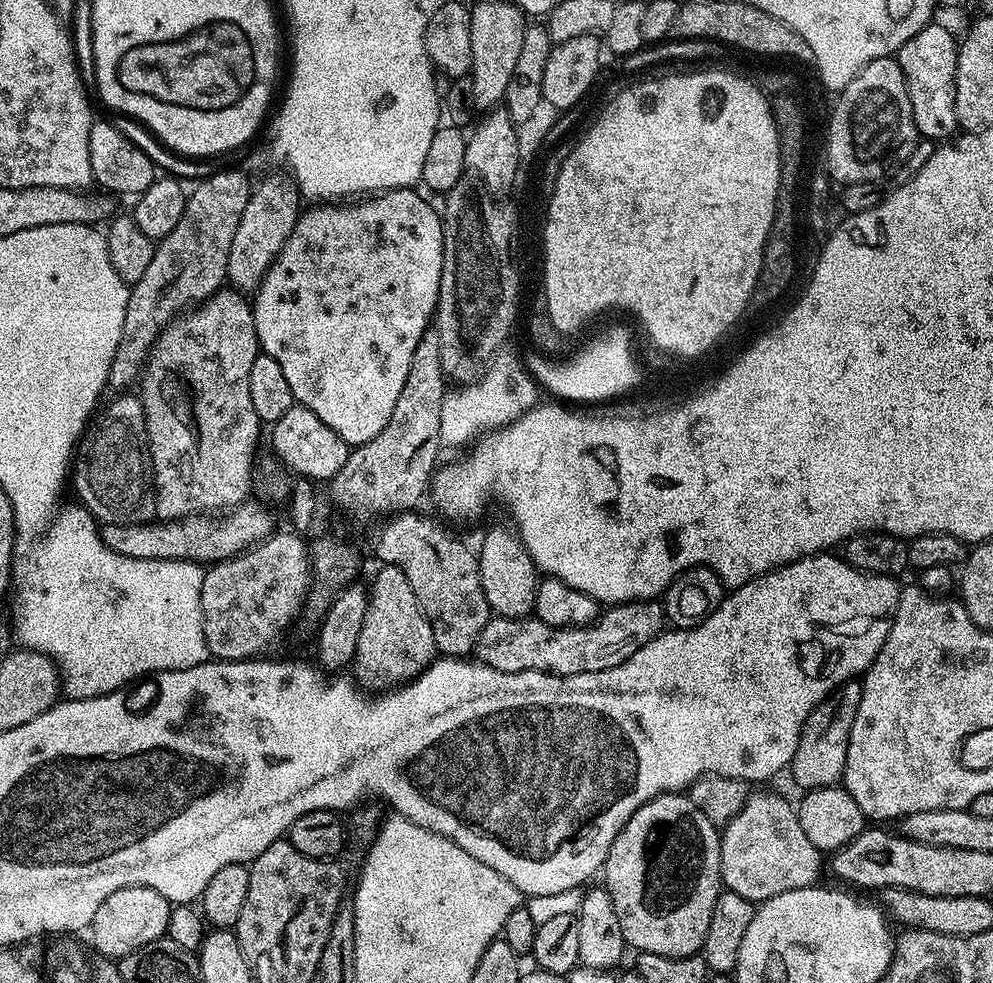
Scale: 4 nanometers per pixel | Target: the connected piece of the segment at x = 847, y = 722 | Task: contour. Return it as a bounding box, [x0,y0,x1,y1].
[790,683,859,789]

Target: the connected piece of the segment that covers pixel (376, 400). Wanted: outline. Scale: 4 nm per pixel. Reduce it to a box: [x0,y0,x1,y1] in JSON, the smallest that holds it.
[251,187,444,446]

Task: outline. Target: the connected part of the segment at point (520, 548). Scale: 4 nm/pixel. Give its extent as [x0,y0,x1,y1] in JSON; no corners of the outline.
[478,528,538,620]

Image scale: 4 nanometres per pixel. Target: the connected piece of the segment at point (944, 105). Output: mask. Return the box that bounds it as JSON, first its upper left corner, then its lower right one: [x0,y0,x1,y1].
[894,22,958,142]

